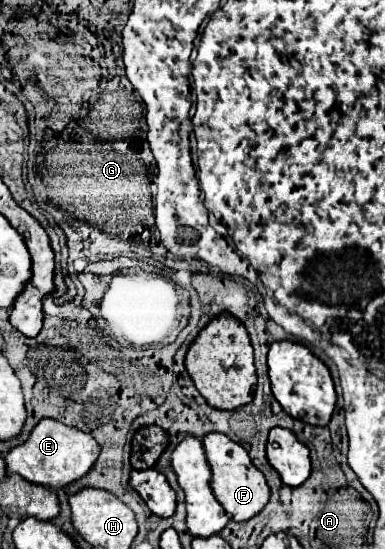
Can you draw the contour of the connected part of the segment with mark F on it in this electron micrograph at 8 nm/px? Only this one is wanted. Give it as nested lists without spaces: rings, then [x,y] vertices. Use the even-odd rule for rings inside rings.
[[[210,432],[202,438],[204,450],[206,450],[206,458],[212,470],[212,492],[216,496],[216,500],[222,504],[222,508],[232,516],[232,520],[242,522],[248,520],[252,516],[256,516],[268,502],[270,498],[270,488],[262,476],[260,470],[254,468],[248,452],[244,450],[244,446],[240,446],[238,442],[230,440],[226,434],[220,432]]]

